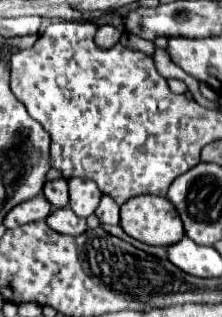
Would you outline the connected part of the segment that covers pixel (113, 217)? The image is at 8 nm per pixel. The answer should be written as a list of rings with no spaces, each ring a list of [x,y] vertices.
[[[103,195],[103,199],[101,199],[95,215],[99,217],[99,221],[101,221],[103,225],[105,225],[105,223],[117,225],[117,223],[119,223],[119,205],[117,205],[109,195]]]

